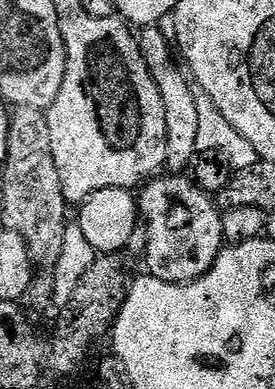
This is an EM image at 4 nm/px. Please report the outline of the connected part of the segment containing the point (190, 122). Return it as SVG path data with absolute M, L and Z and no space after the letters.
M146 25L140 32L142 32L140 38L138 35L137 43L139 46L139 52L140 57L142 58L142 61L144 62L144 65L148 70L150 71L152 79L157 82L158 90L161 92L161 98L160 103L165 106L165 114L166 114L166 132L167 132L167 138L166 138L166 160L164 162L164 167L173 174L181 174L184 173L194 162L196 156L198 155L198 152L196 150L196 144L197 144L197 133L199 131L199 113L197 112L197 106L196 106L196 100L197 96L195 92L192 92L191 88L193 89L192 83L188 80L188 77L186 76L186 73L184 74L175 66L175 62L169 52L169 46L167 44L167 40L164 36L164 34L160 31L161 28L158 25Z

